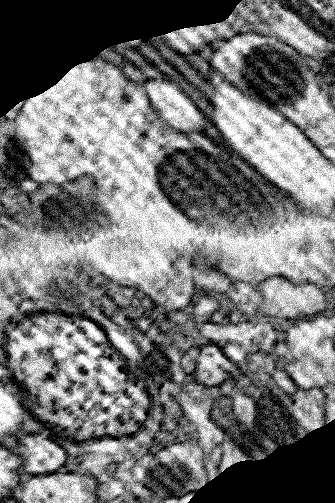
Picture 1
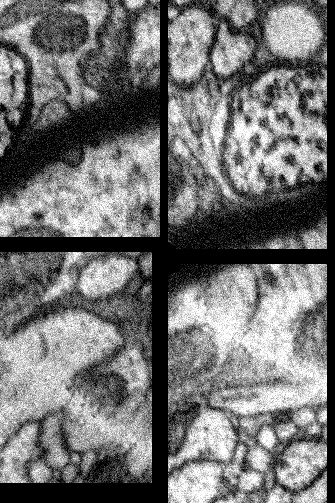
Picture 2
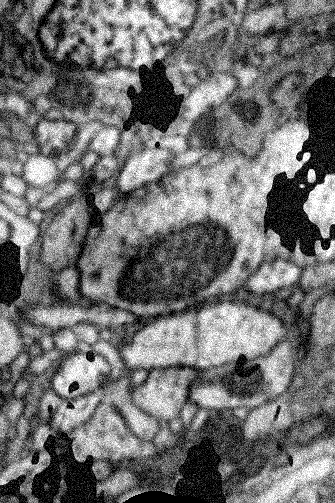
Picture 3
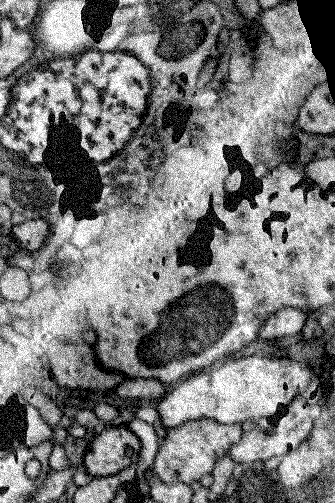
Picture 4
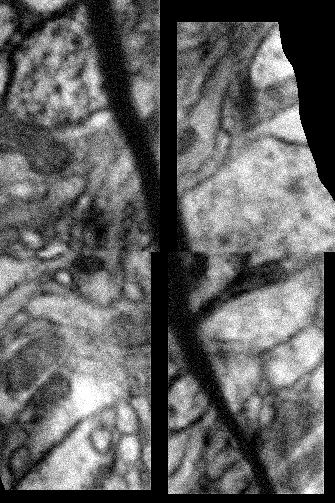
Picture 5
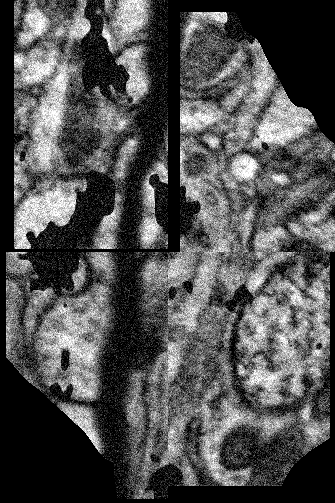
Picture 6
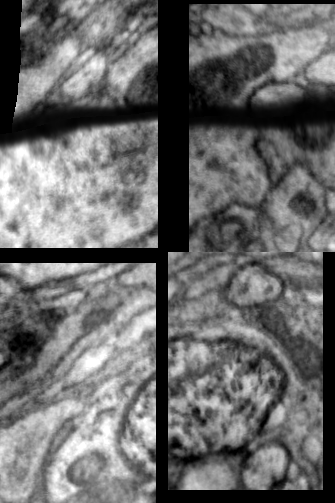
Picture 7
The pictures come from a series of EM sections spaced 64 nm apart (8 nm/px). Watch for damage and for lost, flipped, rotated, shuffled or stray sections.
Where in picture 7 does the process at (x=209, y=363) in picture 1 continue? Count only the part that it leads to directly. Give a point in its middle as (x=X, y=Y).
(x=254, y=284)

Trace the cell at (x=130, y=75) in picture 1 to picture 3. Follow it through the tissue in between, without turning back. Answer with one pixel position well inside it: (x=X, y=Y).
(x=322, y=275)

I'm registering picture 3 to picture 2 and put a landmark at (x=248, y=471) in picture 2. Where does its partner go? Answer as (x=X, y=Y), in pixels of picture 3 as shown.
(x=22, y=380)

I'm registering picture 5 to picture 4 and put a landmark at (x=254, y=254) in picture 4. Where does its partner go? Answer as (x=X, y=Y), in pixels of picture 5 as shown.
(x=236, y=225)

